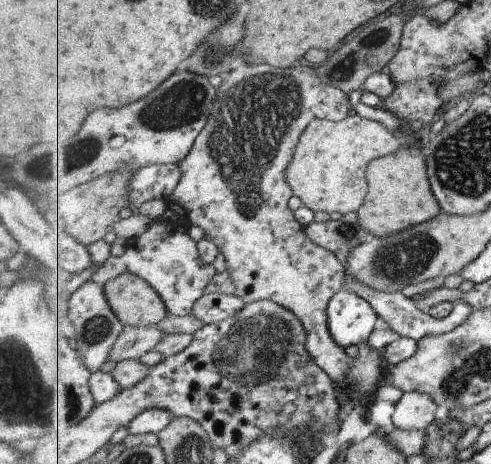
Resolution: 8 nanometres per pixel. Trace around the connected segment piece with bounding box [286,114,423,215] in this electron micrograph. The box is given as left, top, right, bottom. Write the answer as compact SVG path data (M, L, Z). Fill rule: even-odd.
M358 114L348 116L340 121L315 119L310 122L310 125L299 139L294 157L286 170L287 182L291 185L294 196L299 197L303 204L311 210L321 210L329 214L337 211L342 215L357 212L363 206L365 198L367 198L368 178L366 174L368 166L375 159L386 157L402 149L409 143L409 140L418 142L418 139L415 138L415 133L421 127L423 127L422 123L415 122L408 126L408 134L403 132L402 136L399 137L386 126L383 126L383 123L363 118Z

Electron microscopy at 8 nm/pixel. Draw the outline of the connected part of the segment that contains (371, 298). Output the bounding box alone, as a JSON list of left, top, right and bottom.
[346,273,475,341]

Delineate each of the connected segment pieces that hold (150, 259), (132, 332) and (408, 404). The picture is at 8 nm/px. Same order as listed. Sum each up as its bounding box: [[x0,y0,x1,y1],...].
[[91,220,216,317],[108,325,164,363],[391,391,439,431]]

